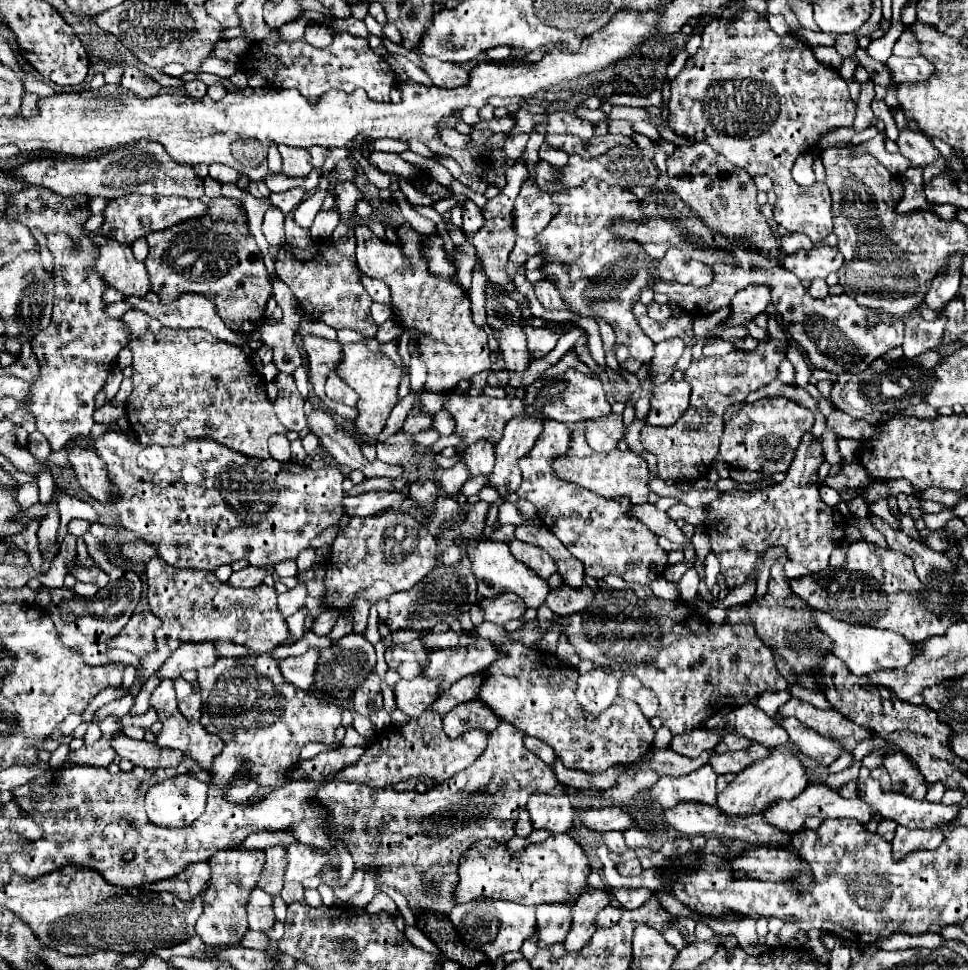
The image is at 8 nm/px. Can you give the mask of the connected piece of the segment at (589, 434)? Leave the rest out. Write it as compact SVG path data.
M612 413L608 417L586 421L586 441L598 453L608 453L616 449L616 443L622 437L624 437L624 427L620 415Z

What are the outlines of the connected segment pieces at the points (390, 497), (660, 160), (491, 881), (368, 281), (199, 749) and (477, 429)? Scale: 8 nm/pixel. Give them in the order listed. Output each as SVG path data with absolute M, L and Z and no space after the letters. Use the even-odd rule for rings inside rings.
M372 491L372 493L356 495L356 497L346 495L344 497L344 509L346 509L346 513L350 509L350 517L354 517L354 515L368 517L368 515L376 515L376 513L392 507L398 501L402 501L400 493L394 493L394 491Z
M666 140L656 141L655 145L657 146L654 149L654 161L659 169L659 174L667 175L666 160L675 151L677 146Z
M552 835L542 843L530 845L522 853L510 855L506 847L498 841L492 839L482 839L478 841L470 851L466 851L466 857L460 861L458 875L460 875L460 885L456 889L456 903L468 903L476 897L494 897L494 899L504 899L504 901L514 901L520 905L568 905L568 901L576 901L580 893L588 887L588 875L592 867L588 865L588 857L584 849L572 839L570 835Z
M358 271L358 275L360 275L360 283L364 285L364 289L368 291L368 295L370 295L374 301L390 305L390 289L388 289L388 285L386 285L384 281L372 279L372 277L364 275L362 271Z
M162 681L156 687L156 691L152 693L150 705L158 711L158 719L162 721L162 731L156 737L156 745L168 747L168 749L180 749L184 753L184 757L196 761L200 765L200 769L212 773L212 763L218 757L218 753L222 753L224 741L220 741L220 737L208 733L200 722L190 723L180 715L178 699L174 699L174 681Z
M452 393L444 401L444 409L448 409L456 419L456 435L464 437L464 443L460 447L456 447L456 451L464 453L464 449L468 445L472 445L474 441L478 441L482 437L496 445L496 441L500 441L500 437L502 437L504 425L512 417L516 417L516 415L520 415L524 411L524 401L518 399L518 397L514 397L514 399L508 399L508 397L494 399L494 397L488 397L488 395L484 395L484 397L464 397L464 395Z

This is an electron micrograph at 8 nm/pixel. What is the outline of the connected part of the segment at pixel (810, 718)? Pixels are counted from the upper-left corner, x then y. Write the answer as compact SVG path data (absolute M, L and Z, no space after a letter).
M792 697L790 701L786 701L778 713L776 713L778 719L784 719L784 717L796 717L798 721L802 721L804 725L816 729L820 735L824 737L834 737L834 739L840 739L842 745L852 751L860 741L864 739L870 739L872 733L856 723L852 723L850 719L846 719L840 711L836 709L830 709L830 711L822 711L822 709L816 709L814 705L806 703L806 701L800 701L796 697Z

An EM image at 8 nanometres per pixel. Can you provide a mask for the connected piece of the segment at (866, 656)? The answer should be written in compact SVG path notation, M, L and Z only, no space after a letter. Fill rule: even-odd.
M814 609L814 619L816 619L818 629L822 629L826 635L830 635L834 639L832 653L836 657L840 657L854 675L870 675L870 673L876 673L882 669L900 669L900 667L908 665L908 661L912 661L912 657L916 657L918 645L914 641L906 639L902 633L884 631L884 629L876 629L876 627L866 627L866 625L850 625L850 623L838 621L818 609Z

